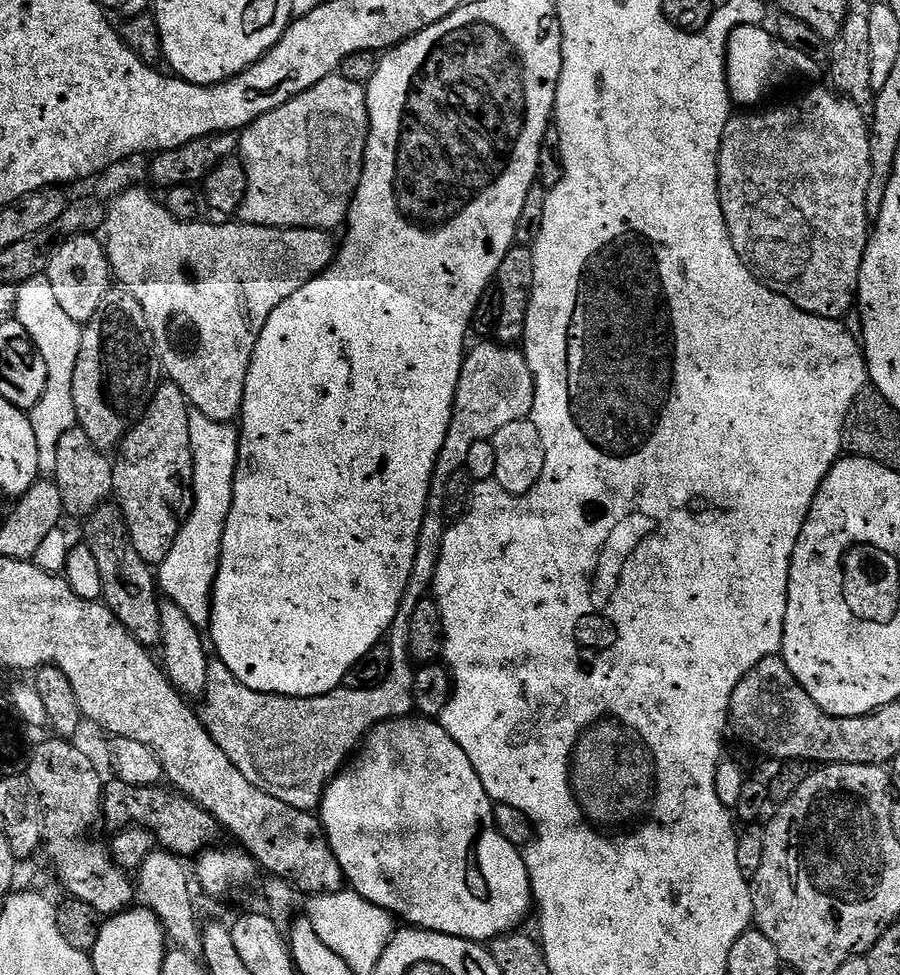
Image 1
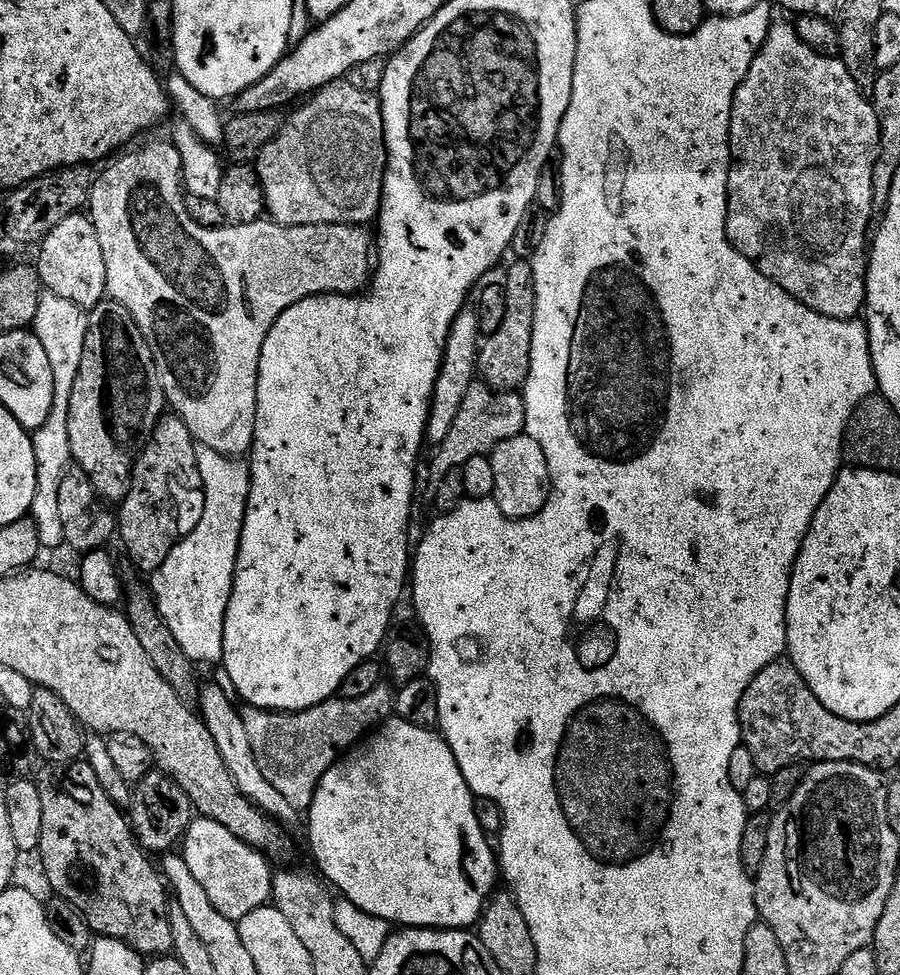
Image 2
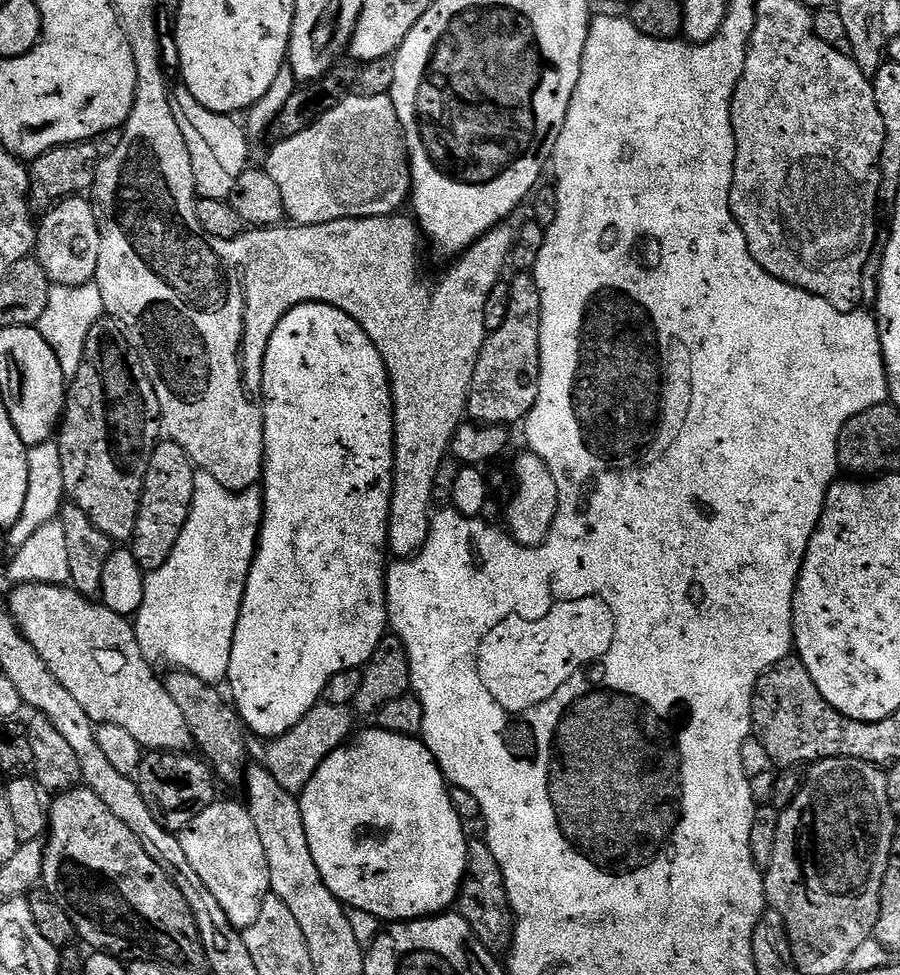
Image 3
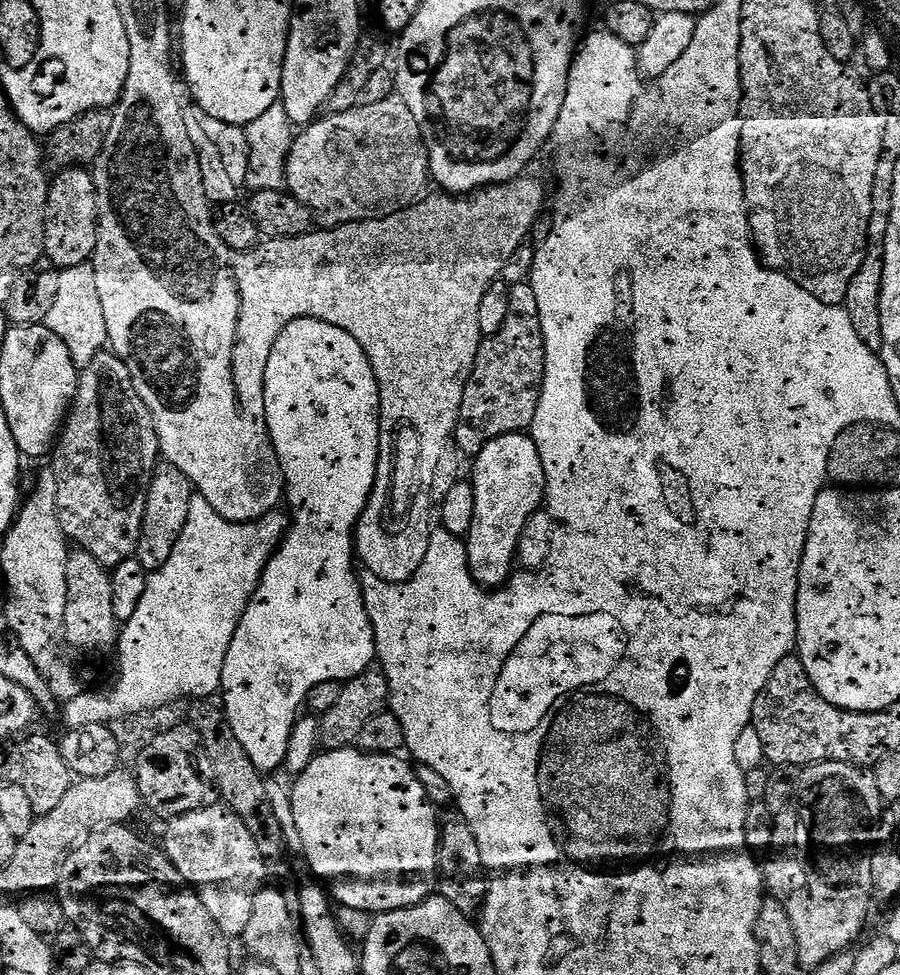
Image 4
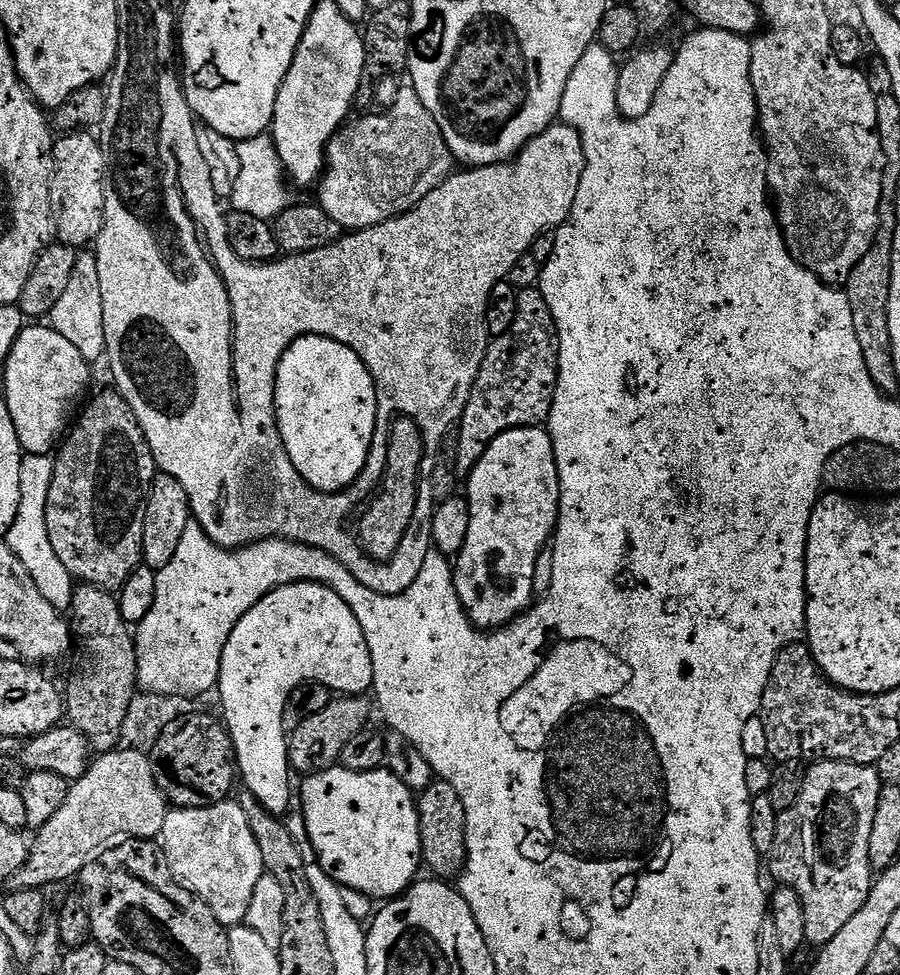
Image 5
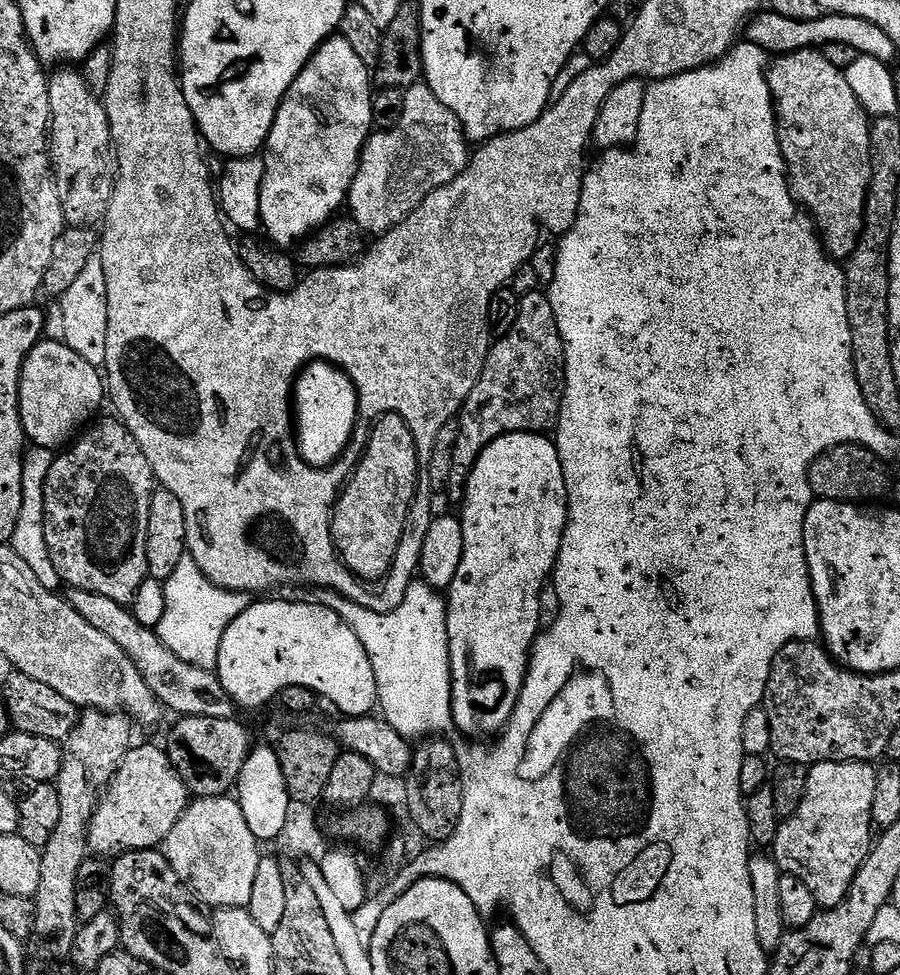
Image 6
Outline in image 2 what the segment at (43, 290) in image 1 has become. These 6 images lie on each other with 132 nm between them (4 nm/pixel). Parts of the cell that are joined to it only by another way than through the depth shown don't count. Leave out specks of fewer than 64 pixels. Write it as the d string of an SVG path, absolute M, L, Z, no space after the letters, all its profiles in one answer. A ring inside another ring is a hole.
M45 291L41 295L34 331L38 342L42 342L42 347L46 350L46 358L50 358L50 371L54 374L54 406L50 410L47 424L31 433L38 470L38 486L34 494L30 519L36 525L40 547L44 550L61 547L64 544L58 490L62 490L62 478L68 475L70 465L73 463L68 425L70 394L74 394L74 381L78 379L78 370L82 366L82 350L86 346L87 329L88 318L85 309L74 306L74 302L66 302L66 298L58 298L58 294L50 291Z

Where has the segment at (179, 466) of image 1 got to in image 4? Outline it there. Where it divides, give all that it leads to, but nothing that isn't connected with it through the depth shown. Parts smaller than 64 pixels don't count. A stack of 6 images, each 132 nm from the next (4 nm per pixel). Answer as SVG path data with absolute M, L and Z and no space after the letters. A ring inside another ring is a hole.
M167 462L157 463L156 473L152 476L146 498L140 541L134 557L138 562L142 562L142 566L149 574L157 572L162 566L166 566L166 562L170 562L170 554L174 554L174 546L178 546L182 530L186 530L193 495L194 489L190 478L186 478L186 474L178 470L178 466Z

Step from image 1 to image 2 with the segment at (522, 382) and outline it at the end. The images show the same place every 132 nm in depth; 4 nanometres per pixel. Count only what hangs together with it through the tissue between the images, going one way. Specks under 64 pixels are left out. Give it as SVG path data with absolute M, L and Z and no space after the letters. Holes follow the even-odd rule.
M474 382L470 390L466 390L466 398L455 405L450 432L442 438L440 444L432 450L432 458L428 464L428 484L422 490L422 496L432 500L437 494L442 482L456 469L476 456L489 455L495 446L509 438L525 433L526 406L523 395L519 391L495 392L483 382ZM387 687L370 690L370 694L362 698L324 700L318 706L310 706L301 712L265 712L263 708L251 706L243 709L246 734L250 734L250 746L254 746L258 770L262 770L266 782L270 782L270 786L274 786L274 790L278 790L278 794L282 794L282 798L286 798L286 802L290 802L298 814L307 813L320 779L334 767L336 761L393 715L394 692L391 687Z

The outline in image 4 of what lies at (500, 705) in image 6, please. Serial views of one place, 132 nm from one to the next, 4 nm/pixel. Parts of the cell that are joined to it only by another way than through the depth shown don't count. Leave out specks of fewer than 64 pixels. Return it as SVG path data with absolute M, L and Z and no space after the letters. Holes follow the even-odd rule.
M523 432L506 434L502 438L494 438L494 442L486 442L471 464L474 526L470 526L466 537L468 571L481 588L495 590L507 584L513 575L519 540L524 536L531 516L545 507L546 470L542 466L538 446L531 435Z

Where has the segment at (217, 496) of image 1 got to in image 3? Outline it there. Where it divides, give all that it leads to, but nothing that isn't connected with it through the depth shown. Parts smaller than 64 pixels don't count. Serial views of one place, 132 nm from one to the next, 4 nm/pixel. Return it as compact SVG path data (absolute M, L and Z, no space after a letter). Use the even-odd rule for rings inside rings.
M197 471L194 478L194 498L190 514L170 558L158 570L144 578L142 606L134 617L138 646L149 662L165 660L173 669L189 672L213 686L227 677L230 650L234 646L234 630L242 610L252 560L256 557L256 542L260 538L260 523L264 520L264 494L259 487L244 492L226 490L210 474Z

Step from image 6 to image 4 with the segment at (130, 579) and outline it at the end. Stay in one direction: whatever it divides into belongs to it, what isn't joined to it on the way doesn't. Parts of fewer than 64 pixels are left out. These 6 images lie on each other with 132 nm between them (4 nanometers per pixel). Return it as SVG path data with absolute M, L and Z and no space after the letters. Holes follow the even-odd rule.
M111 350L100 352L94 362L79 373L75 401L50 456L50 471L58 482L58 519L65 537L79 551L94 554L109 570L123 560L133 559L140 541L150 482L160 459L156 423L146 402L142 402L138 390L134 390L130 369Z

